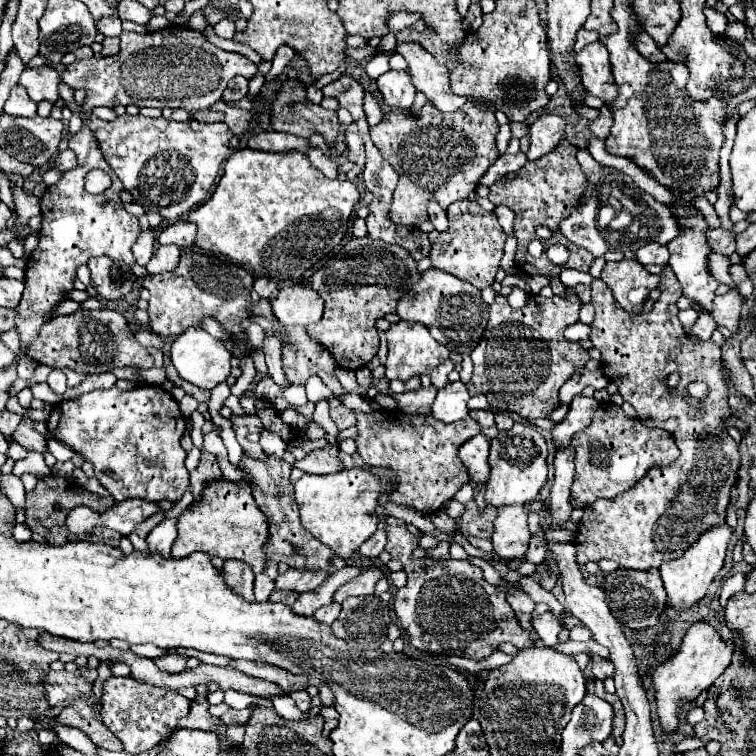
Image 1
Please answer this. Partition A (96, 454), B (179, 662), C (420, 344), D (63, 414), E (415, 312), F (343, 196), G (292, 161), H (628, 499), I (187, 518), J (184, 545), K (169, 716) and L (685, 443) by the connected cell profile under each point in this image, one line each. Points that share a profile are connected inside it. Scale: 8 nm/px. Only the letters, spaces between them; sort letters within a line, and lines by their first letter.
A D
B
C
E
F G
H L
I J
K

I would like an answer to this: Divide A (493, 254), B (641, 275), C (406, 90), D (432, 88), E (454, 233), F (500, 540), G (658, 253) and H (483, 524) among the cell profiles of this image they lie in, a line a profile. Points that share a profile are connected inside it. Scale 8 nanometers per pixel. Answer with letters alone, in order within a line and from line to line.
A E
B
C
D
F
G
H

